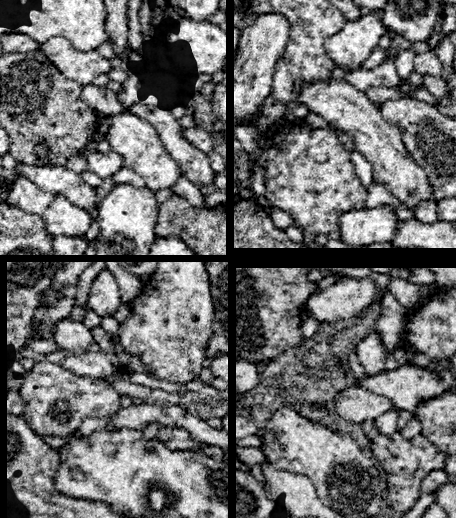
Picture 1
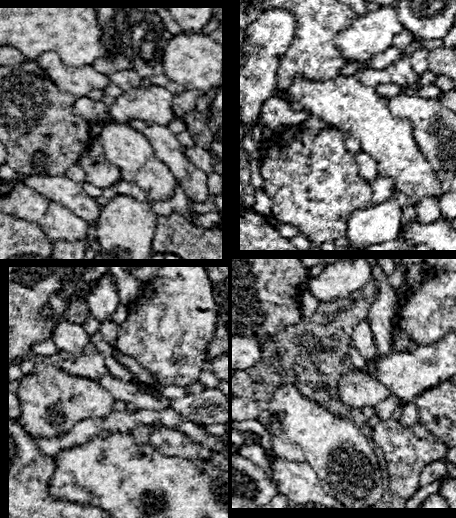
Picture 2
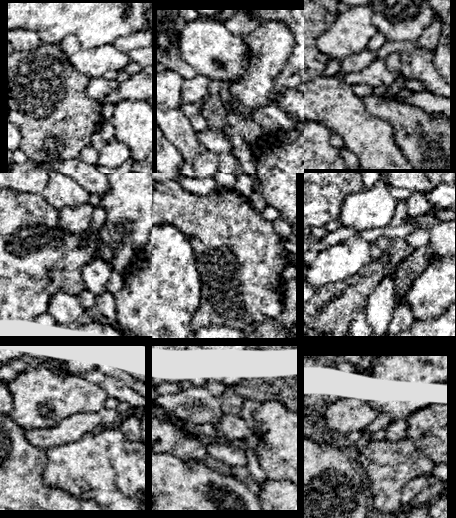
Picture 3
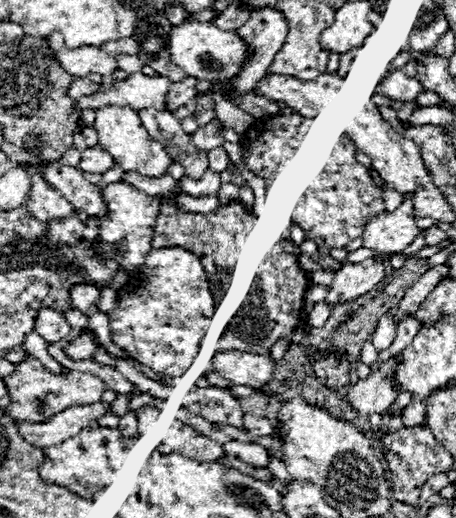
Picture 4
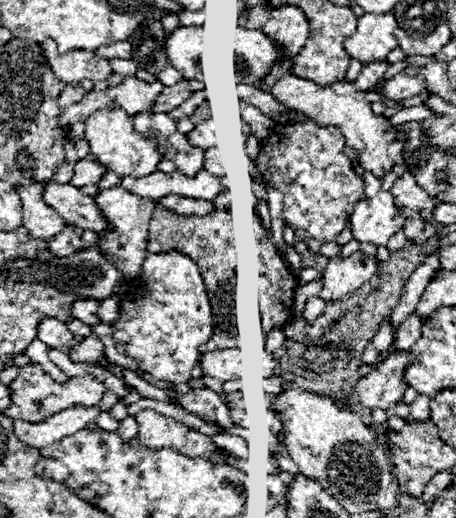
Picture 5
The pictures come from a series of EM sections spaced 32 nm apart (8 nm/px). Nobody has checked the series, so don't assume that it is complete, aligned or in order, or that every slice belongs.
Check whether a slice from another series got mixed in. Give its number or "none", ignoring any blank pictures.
none

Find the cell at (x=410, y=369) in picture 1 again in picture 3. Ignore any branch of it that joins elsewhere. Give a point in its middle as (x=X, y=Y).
(x=419, y=366)

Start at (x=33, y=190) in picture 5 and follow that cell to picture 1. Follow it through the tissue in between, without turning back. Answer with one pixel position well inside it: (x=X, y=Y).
(x=61, y=218)

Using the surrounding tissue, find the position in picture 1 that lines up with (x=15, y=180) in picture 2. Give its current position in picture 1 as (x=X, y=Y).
(x=17, y=172)

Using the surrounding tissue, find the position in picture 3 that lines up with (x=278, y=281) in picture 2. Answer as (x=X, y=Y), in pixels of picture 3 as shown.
(x=263, y=271)

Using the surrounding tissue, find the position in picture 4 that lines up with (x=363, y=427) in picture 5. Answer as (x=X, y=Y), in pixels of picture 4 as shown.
(x=361, y=433)

